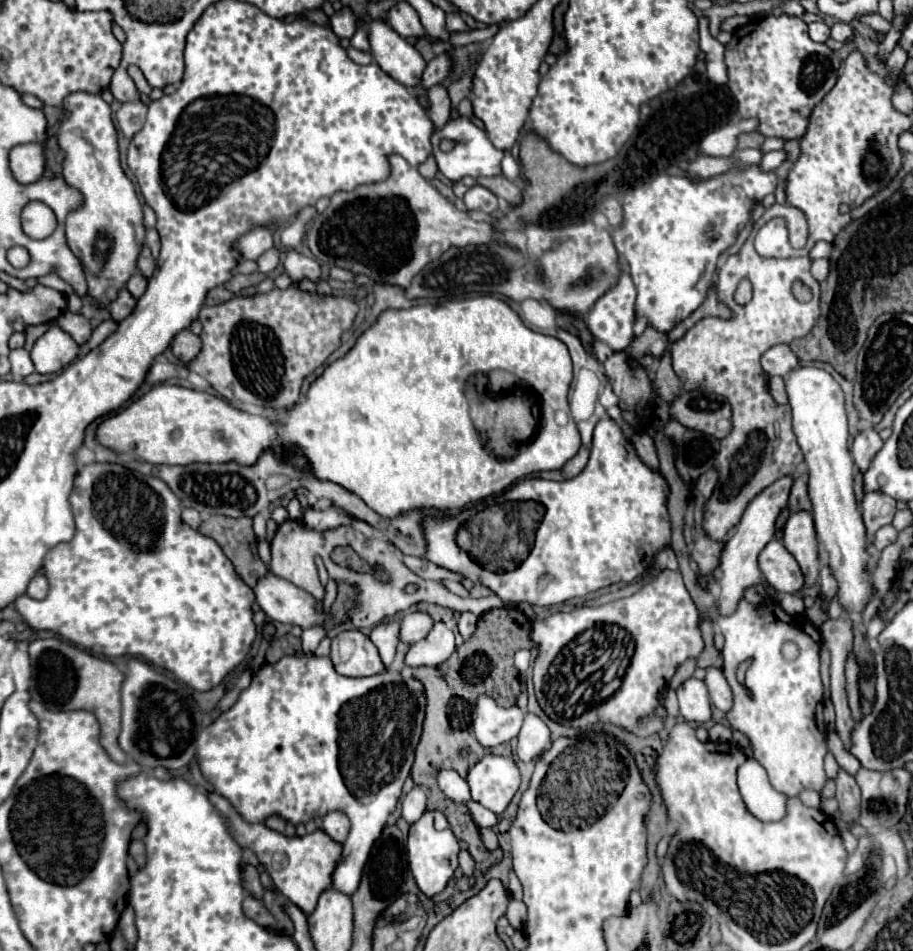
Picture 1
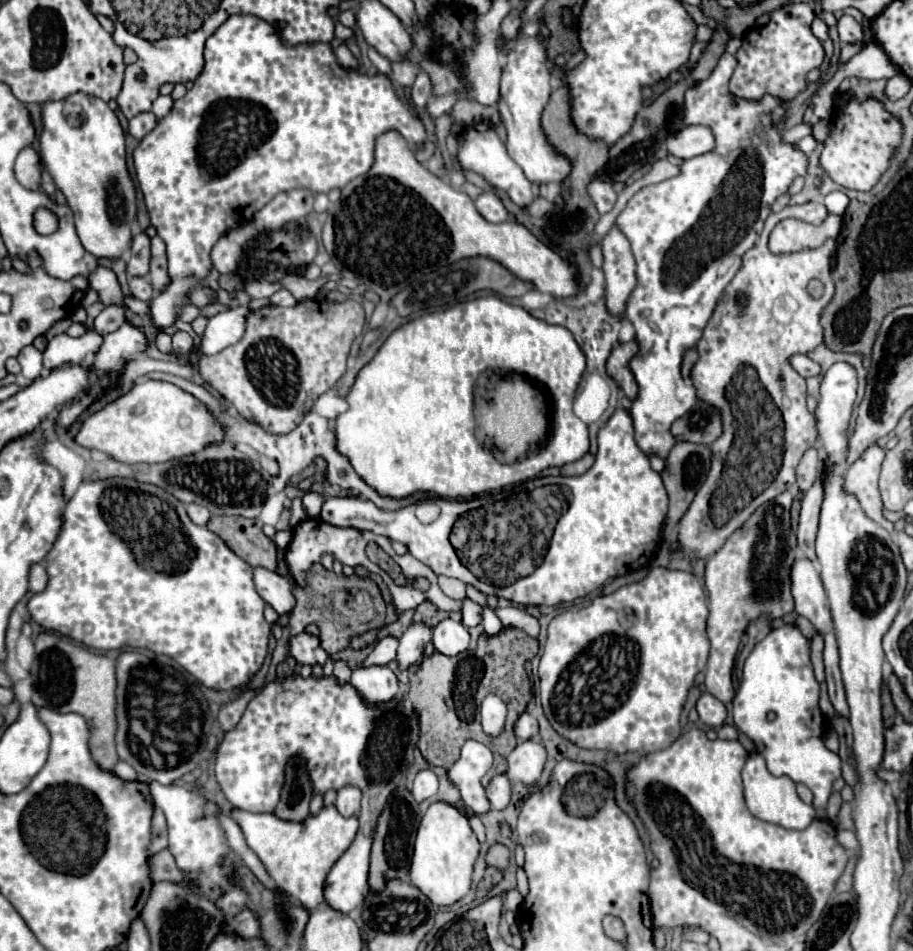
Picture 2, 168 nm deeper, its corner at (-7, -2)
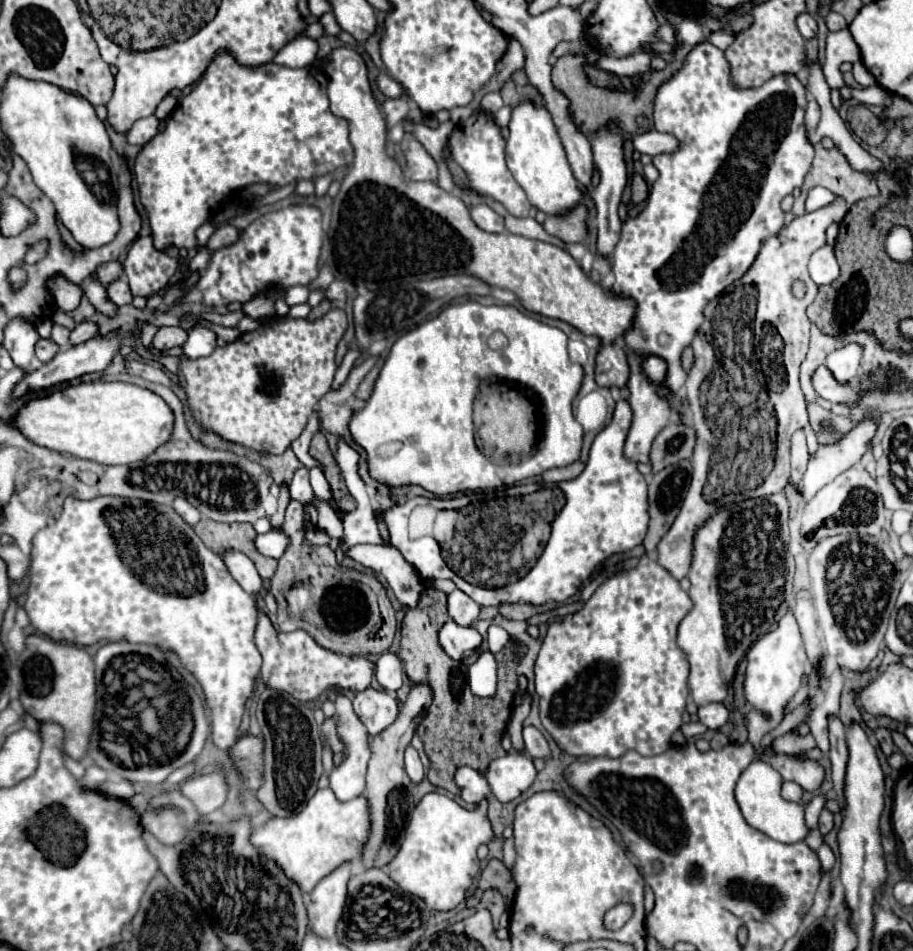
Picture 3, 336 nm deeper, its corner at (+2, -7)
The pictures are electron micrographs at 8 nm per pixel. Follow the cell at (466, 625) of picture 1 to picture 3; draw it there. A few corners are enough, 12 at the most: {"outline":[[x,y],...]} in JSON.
{"outline":[[453,590],[447,600],[449,616],[457,624],[473,624],[479,614],[465,592]]}

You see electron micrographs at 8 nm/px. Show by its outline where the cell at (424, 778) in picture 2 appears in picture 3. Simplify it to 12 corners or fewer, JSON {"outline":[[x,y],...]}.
{"outline":[[405,748],[405,770],[413,782],[425,776],[417,750]]}

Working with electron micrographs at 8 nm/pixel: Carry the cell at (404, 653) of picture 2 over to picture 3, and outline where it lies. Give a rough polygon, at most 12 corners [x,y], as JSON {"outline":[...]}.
{"outline":[[385,652],[375,668],[381,690],[395,694],[403,684],[403,662]]}

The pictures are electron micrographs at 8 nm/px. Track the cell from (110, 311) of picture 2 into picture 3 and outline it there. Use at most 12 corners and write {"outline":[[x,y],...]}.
{"outline":[[81,322],[71,332],[73,346],[97,336],[93,322]]}

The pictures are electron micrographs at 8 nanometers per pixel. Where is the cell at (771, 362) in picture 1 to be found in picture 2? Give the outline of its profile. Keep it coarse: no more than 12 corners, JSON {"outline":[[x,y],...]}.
{"outline":[[792,355],[790,365],[802,377],[820,373],[806,355]]}

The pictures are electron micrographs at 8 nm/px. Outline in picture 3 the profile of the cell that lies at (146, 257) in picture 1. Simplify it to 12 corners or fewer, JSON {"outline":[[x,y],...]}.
{"outline":[[119,262],[99,264],[93,276],[105,286],[123,274]]}

